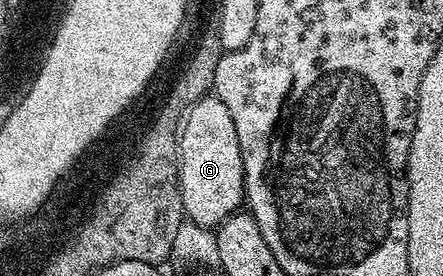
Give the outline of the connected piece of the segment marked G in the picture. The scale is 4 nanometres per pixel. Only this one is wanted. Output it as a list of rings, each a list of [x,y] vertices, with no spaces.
[[[205,95],[187,110],[188,122],[183,122],[179,130],[179,167],[180,194],[184,216],[193,225],[215,227],[226,220],[231,213],[237,212],[245,204],[244,168],[242,167],[242,151],[238,147],[238,131],[234,131],[234,119],[230,119],[230,111],[226,111],[226,103],[214,95]]]

